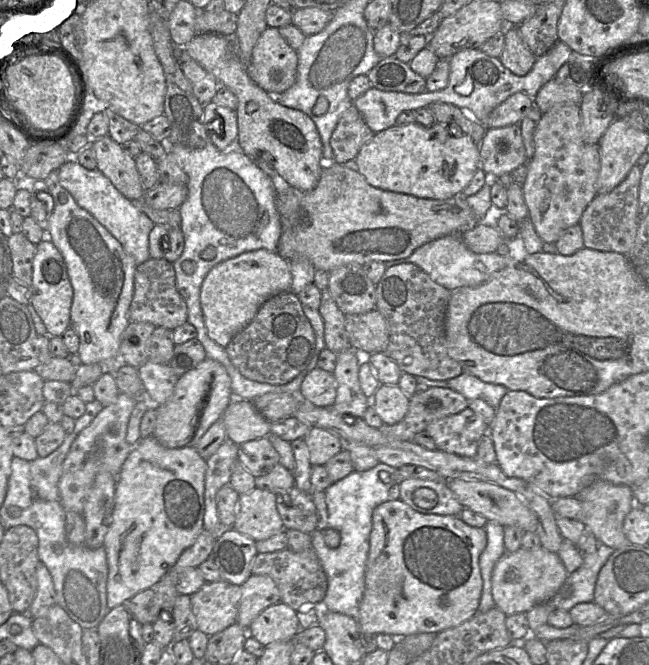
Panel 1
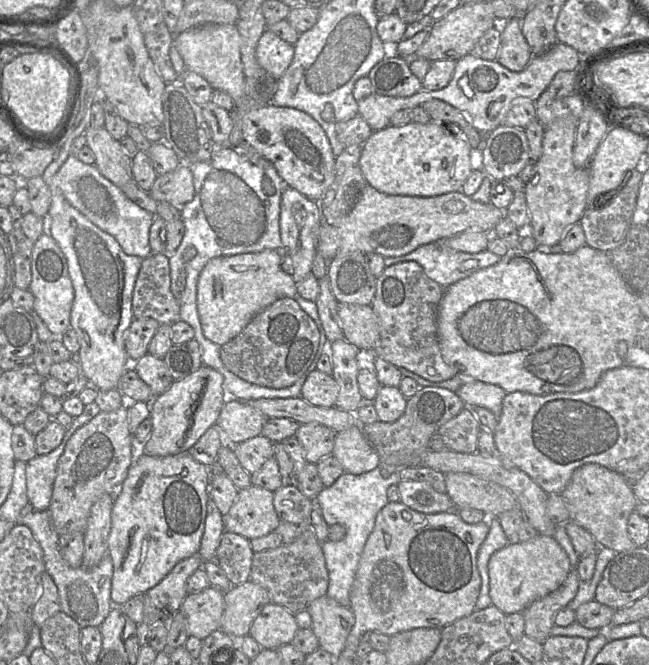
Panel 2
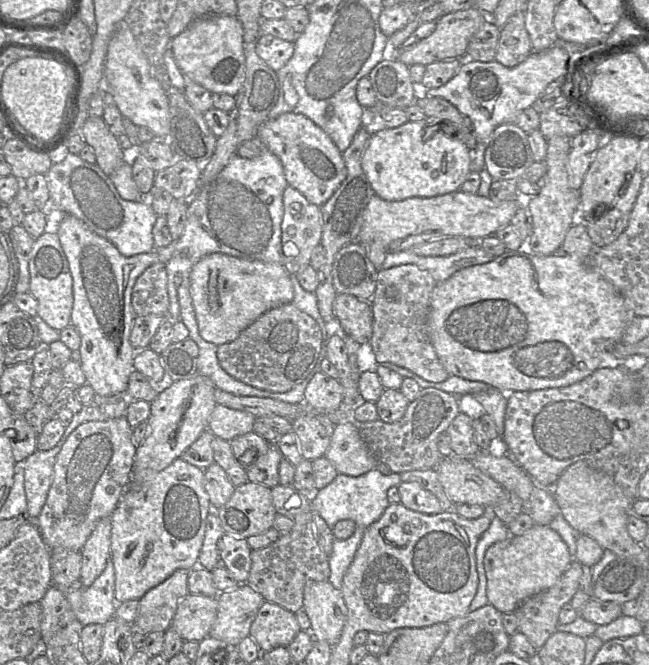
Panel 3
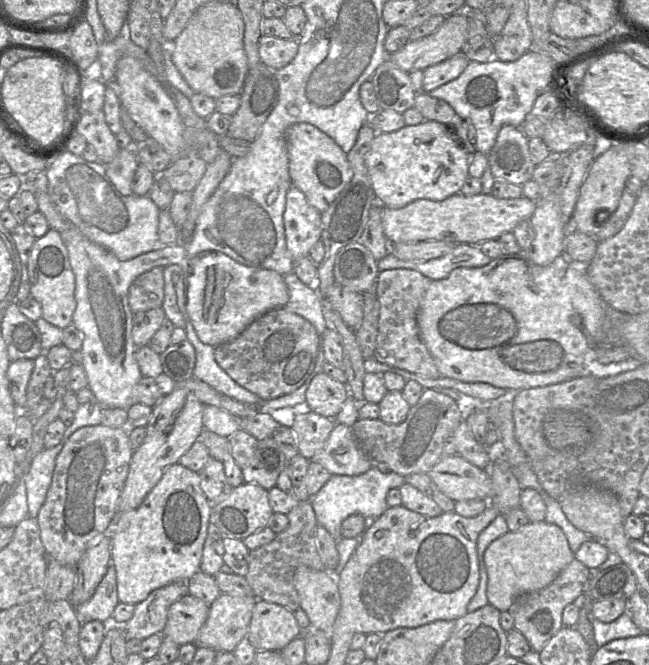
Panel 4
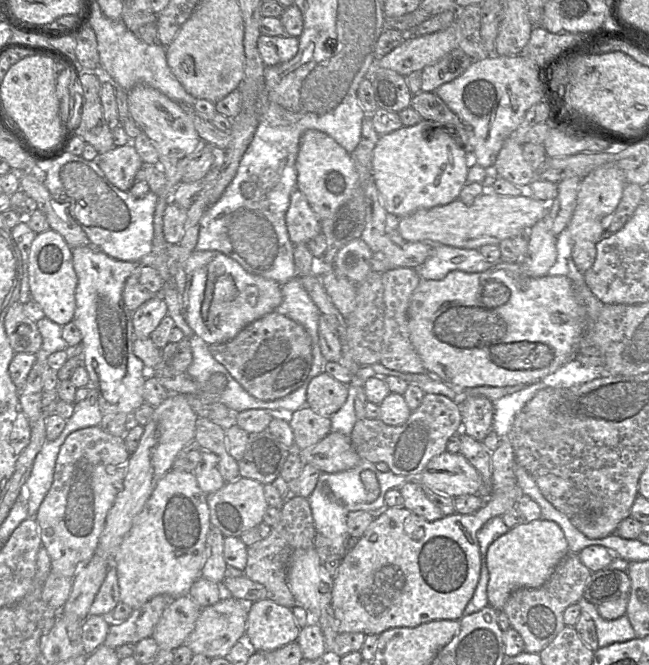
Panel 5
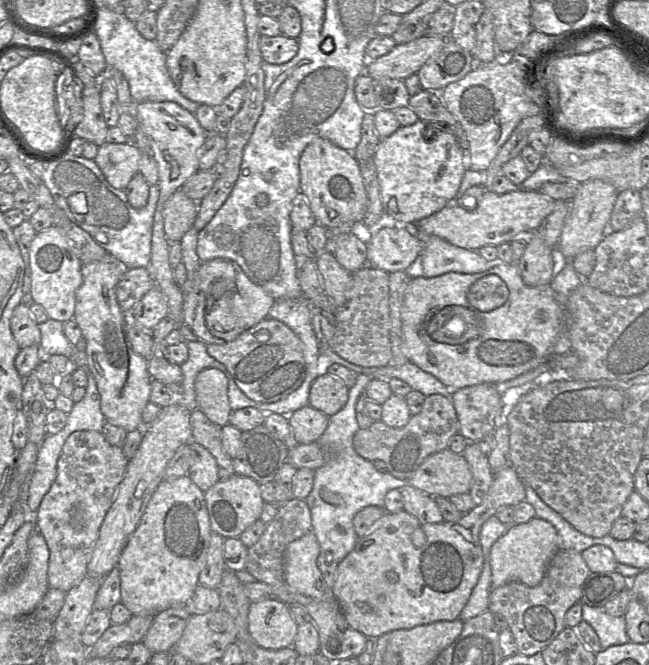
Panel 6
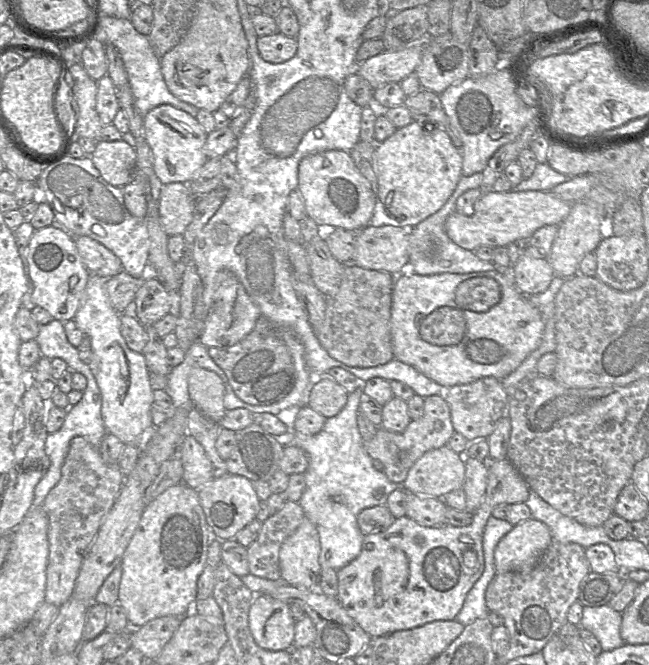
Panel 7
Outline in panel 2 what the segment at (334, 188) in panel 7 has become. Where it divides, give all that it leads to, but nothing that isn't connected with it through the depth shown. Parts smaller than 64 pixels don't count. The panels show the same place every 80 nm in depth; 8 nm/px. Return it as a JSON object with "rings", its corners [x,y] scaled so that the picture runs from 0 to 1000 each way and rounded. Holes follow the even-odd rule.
{"rings":[[[413,158],[385,165],[373,179],[378,217],[414,241],[442,281],[481,302],[493,302],[516,265],[516,236],[495,189],[473,170],[447,161]]]}

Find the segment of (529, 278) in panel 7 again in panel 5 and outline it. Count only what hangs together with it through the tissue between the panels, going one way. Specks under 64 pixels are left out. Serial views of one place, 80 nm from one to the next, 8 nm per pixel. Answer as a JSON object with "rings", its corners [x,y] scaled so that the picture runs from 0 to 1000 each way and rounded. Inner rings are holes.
{"rings":[[[838,329],[817,344],[814,374],[803,388],[806,405],[815,417],[831,418],[846,412],[858,391],[857,359]]]}

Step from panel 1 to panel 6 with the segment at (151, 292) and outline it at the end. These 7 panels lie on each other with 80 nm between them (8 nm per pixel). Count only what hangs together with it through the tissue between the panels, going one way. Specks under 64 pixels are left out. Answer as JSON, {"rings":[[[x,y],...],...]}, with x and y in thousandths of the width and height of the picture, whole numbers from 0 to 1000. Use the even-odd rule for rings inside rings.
{"rings":[[[231,400],[196,405],[177,433],[185,463],[193,471],[200,471],[208,457],[237,430],[240,427]]]}

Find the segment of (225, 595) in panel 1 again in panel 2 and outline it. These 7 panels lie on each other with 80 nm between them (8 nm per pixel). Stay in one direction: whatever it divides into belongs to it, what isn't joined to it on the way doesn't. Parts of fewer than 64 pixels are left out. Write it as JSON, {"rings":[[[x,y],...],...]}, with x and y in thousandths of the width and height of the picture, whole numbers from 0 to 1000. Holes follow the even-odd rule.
{"rings":[[[327,880],[282,902],[277,920],[288,934],[288,950],[308,962],[337,947],[345,920],[345,890]]]}

